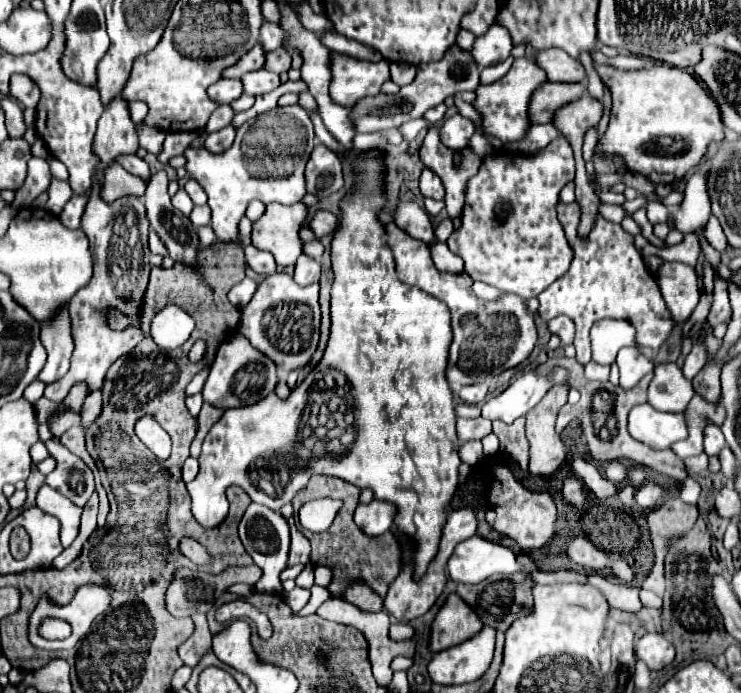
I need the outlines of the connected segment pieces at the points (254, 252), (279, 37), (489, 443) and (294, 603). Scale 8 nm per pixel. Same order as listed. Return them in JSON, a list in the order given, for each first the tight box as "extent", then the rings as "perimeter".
[{"extent":[245,246,277,276],"perimeter":[[[245,246],[245,258],[249,260],[251,270],[255,270],[257,274],[269,276],[269,274],[273,274],[273,272],[277,270],[277,268],[275,268],[277,264],[275,264],[273,254],[263,252],[263,250],[257,250],[255,246]]]},{"extent":[259,24,285,52],"perimeter":[[[269,24],[269,32],[261,32],[261,36],[259,36],[259,44],[265,52],[271,52],[273,48],[283,44],[283,36],[285,34],[279,24]]]},{"extent":[483,432,499,458],"perimeter":[[[491,432],[489,436],[485,436],[483,440],[483,450],[485,450],[485,458],[493,458],[493,454],[495,454],[495,450],[499,448],[499,440],[497,440],[497,436]]]},{"extent":[285,588,309,612],"perimeter":[[[293,588],[293,590],[285,596],[285,602],[291,606],[293,612],[299,612],[299,610],[309,602],[309,590]]]}]

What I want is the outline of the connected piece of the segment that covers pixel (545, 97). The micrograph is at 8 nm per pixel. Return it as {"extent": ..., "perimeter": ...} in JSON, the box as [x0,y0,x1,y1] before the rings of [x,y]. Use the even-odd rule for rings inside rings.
{"extent":[529,82,585,124],"perimeter":[[[545,82],[537,92],[533,92],[533,100],[529,102],[529,120],[531,124],[547,124],[553,120],[553,112],[567,102],[581,98],[585,86],[583,84],[551,84]]]}

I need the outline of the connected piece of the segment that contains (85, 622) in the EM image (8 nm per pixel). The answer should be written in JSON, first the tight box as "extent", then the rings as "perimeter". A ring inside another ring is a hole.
{"extent":[29,584,109,650],"perimeter":[[[84,584],[77,590],[73,601],[64,606],[59,606],[59,604],[55,604],[55,602],[51,602],[51,600],[49,600],[49,596],[41,596],[39,604],[35,606],[35,612],[31,612],[31,616],[29,616],[29,642],[31,642],[35,648],[41,648],[41,650],[74,649],[90,632],[91,622],[93,622],[95,618],[105,616],[107,608],[109,608],[109,592],[107,592],[107,588],[97,586],[97,584]],[[45,616],[61,616],[61,618],[65,618],[65,616],[67,616],[67,618],[71,618],[71,620],[69,620],[69,624],[71,624],[71,628],[73,628],[71,636],[69,636],[69,638],[65,638],[65,640],[55,640],[55,642],[43,640],[43,638],[37,634],[37,626],[39,626],[41,618],[45,618]]]}

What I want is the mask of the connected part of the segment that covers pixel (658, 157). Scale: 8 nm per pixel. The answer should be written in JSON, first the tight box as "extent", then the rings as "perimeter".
{"extent":[595,66,723,180],"perimeter":[[[595,66],[603,84],[611,92],[611,118],[605,134],[599,138],[595,152],[605,162],[621,158],[631,172],[639,172],[649,180],[681,180],[685,172],[695,168],[705,156],[711,142],[721,140],[723,122],[715,100],[701,88],[701,84],[685,70],[671,66],[649,66],[641,70],[619,70],[613,66]]]}

